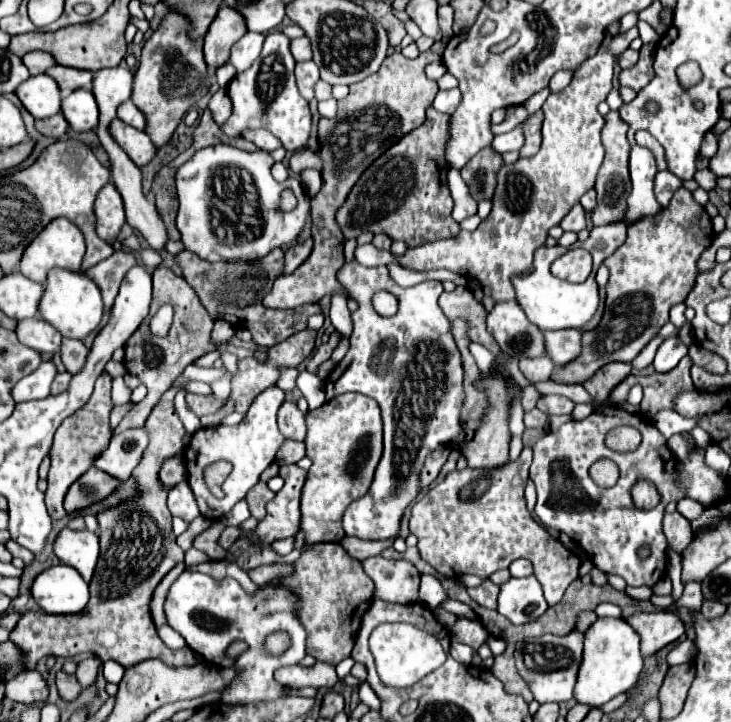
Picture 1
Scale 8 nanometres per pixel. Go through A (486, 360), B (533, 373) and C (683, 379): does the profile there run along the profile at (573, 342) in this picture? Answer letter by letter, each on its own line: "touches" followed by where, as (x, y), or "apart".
A: apart
B: touches (551, 359)
C: apart

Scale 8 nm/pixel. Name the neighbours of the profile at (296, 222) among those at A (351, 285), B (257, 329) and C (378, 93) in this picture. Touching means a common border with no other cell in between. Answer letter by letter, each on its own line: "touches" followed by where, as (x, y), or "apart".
A: apart
B: touches (232, 261)
C: touches (309, 206)

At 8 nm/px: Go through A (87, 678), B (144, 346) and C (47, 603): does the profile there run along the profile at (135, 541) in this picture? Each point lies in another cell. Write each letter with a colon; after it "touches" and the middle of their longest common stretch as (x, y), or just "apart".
A: touches (93, 655)
B: touches (155, 404)
C: touches (70, 613)

